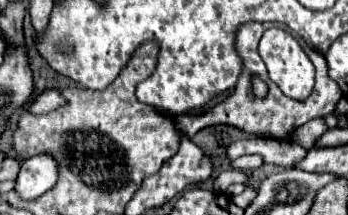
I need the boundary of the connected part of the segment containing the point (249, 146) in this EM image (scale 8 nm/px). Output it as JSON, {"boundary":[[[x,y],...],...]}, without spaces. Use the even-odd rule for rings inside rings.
{"boundary":[[[256,137],[236,141],[234,145],[228,147],[230,161],[248,153],[258,153],[264,157],[266,163],[274,163],[274,165],[282,165],[290,169],[294,161],[300,161],[302,155],[306,155],[306,149],[292,141],[274,141],[274,139],[256,139]]]}

